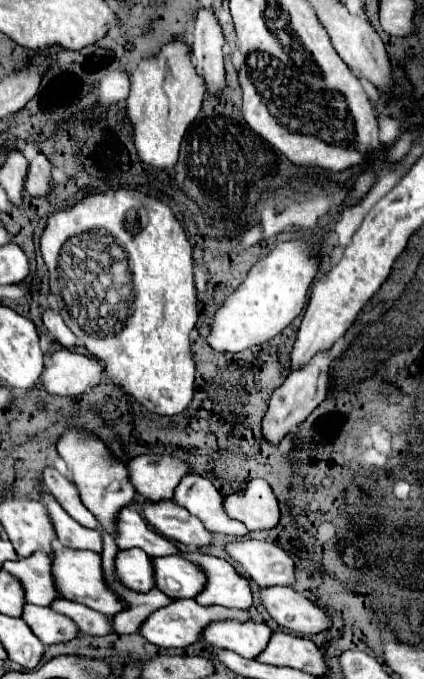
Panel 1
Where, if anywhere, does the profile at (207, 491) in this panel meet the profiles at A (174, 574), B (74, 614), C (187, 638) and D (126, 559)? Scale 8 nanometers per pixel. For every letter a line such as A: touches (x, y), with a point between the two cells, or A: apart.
A: apart
B: apart
C: apart
D: apart

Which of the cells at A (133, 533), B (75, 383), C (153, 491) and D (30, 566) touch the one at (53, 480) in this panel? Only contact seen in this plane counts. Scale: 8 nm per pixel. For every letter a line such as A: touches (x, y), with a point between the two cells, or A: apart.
A: apart
B: apart
C: apart
D: apart

